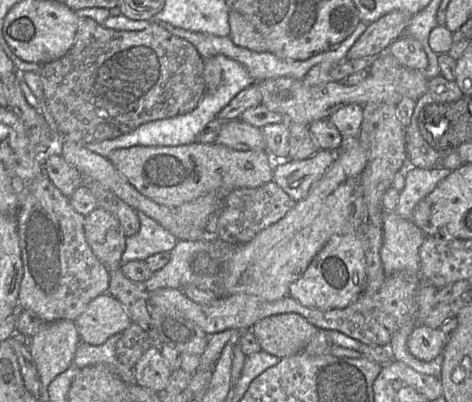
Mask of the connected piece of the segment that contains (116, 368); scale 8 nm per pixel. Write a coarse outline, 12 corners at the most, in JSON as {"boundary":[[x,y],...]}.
{"boundary":[[122,333],[93,346],[80,342],[73,364],[104,365],[127,385],[134,370],[122,364],[116,344]]}

